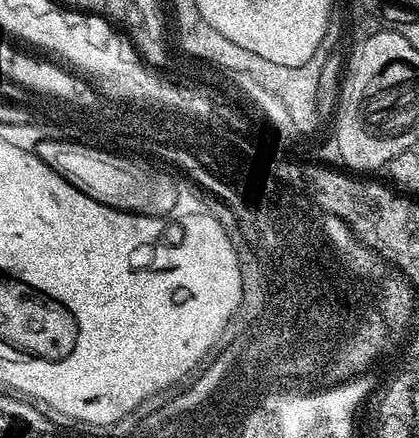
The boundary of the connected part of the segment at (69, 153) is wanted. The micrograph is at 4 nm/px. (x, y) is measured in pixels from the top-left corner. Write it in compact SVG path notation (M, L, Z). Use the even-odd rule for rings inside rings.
M41 138L35 147L35 155L40 158L46 166L53 172L59 173L68 184L74 184L83 194L87 194L95 202L104 201L106 204L118 204L118 207L129 209L133 206L133 210L137 208L151 208L145 204L145 200L149 200L149 190L155 192L153 184L157 180L157 172L151 172L151 180L143 180L145 184L141 186L141 180L127 180L127 178L117 178L113 180L113 172L109 172L109 151L104 148L89 147L85 142L74 142L72 139L50 139Z

